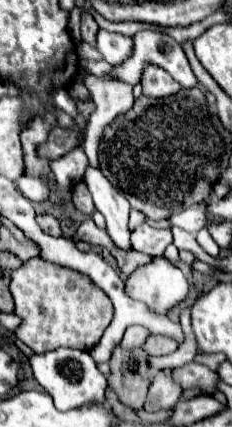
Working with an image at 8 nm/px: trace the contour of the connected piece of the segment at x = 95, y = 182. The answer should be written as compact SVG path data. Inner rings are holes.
M87 168L85 182L89 186L89 192L93 196L95 206L99 206L99 212L105 216L105 230L109 238L121 248L131 250L131 230L129 230L129 202L123 194L119 194L113 184L101 174L97 168Z

